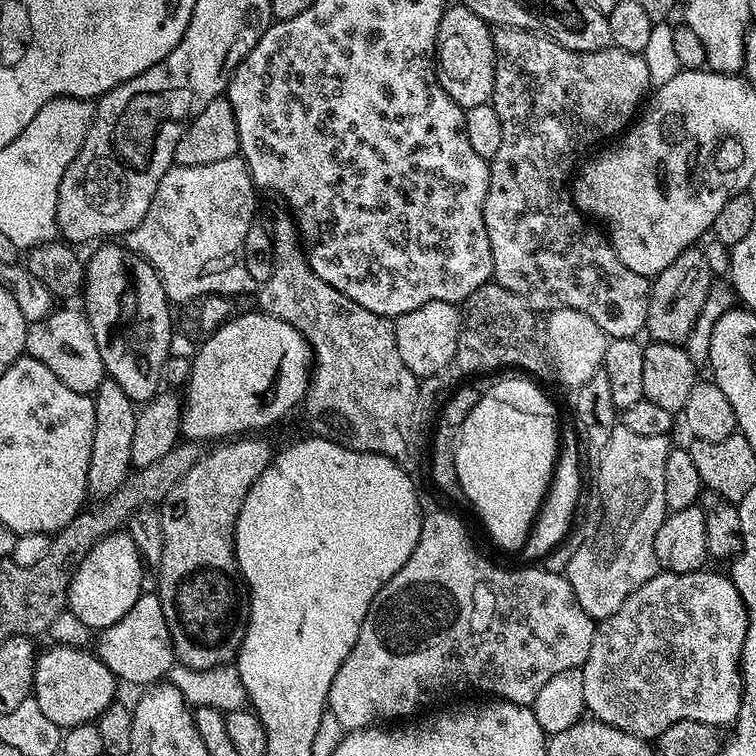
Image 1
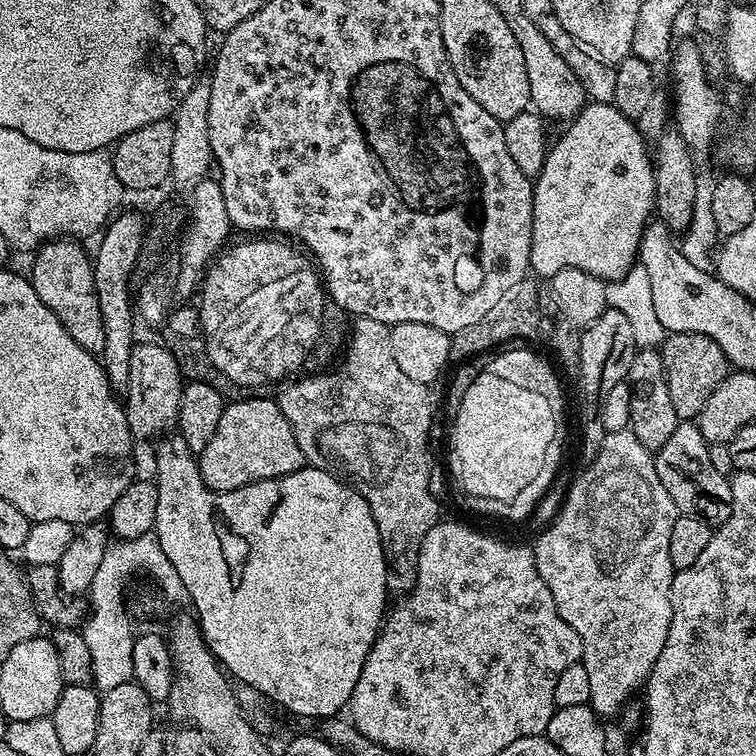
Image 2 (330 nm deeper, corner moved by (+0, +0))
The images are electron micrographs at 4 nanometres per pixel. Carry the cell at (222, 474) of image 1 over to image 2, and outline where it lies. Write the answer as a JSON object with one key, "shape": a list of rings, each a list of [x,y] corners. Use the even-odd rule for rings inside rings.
{"shape":[[[236,400],[227,405],[218,422],[218,430],[214,438],[210,438],[206,450],[198,454],[200,479],[205,486],[215,492],[233,492],[247,484],[259,480],[276,480],[291,472],[305,467],[306,461],[302,454],[302,446],[298,446],[298,438],[294,438],[292,424],[284,417],[279,403],[272,400]]]}

